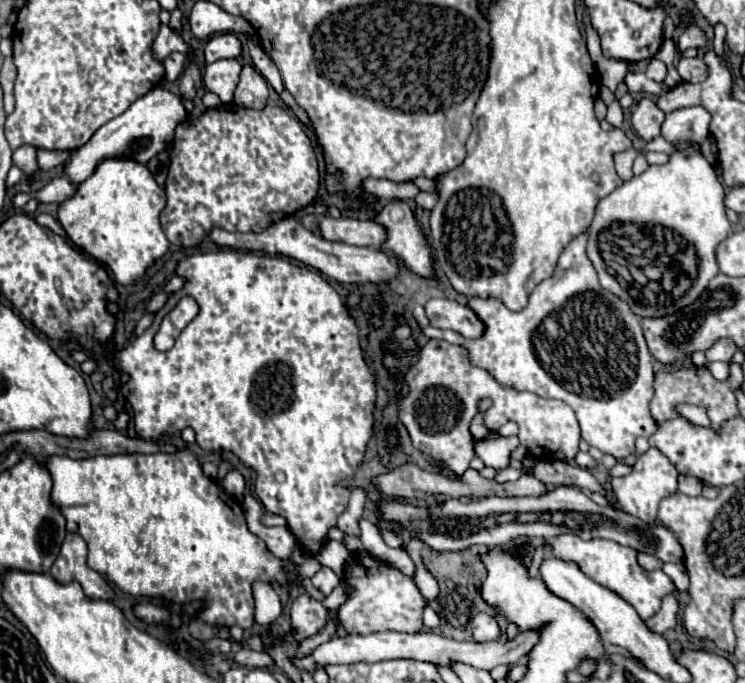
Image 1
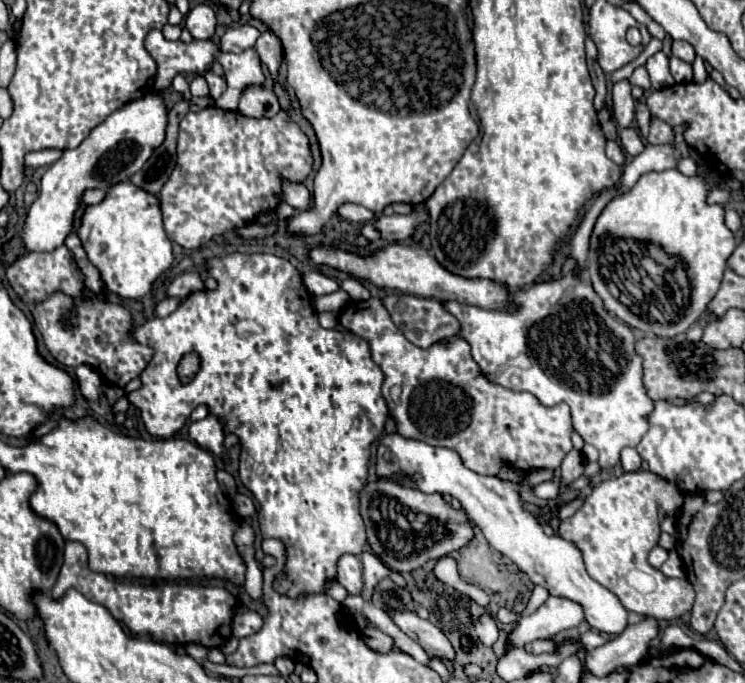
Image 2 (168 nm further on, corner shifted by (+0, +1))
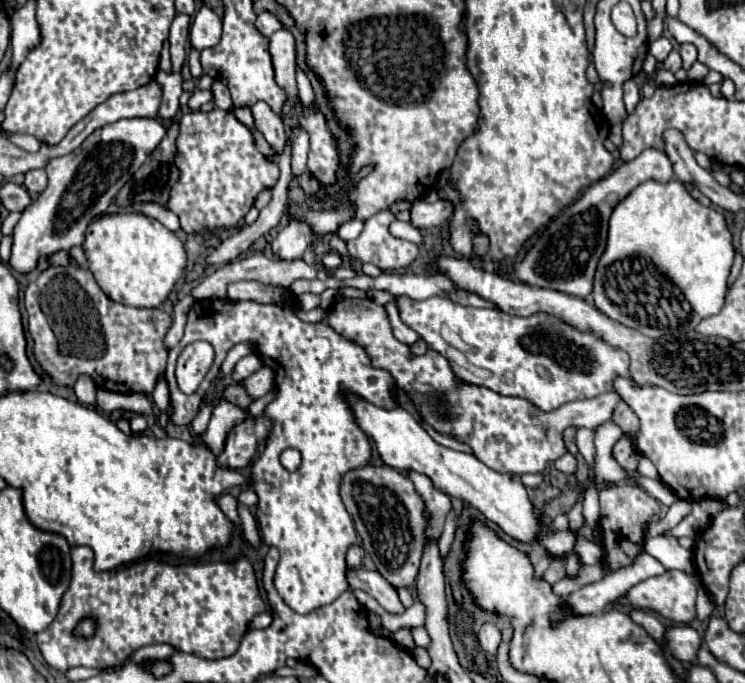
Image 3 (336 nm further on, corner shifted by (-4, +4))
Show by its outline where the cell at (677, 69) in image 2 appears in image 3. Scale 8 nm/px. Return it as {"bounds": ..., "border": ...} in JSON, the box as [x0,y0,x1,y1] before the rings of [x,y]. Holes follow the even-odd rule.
{"bounds":[663,49,681,73],"border":[[[673,49],[673,51],[669,53],[669,57],[663,61],[663,67],[665,67],[667,71],[671,71],[671,73],[677,73],[677,71],[681,69],[681,57],[679,57],[679,51],[677,51],[677,49]]]}

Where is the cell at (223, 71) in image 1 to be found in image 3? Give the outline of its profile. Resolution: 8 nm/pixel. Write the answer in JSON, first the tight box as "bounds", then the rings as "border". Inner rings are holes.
{"bounds":[211,81,233,111],"border":[[[215,81],[215,85],[213,85],[211,91],[213,91],[213,97],[215,97],[215,107],[217,107],[217,109],[233,111],[233,101],[231,101],[229,89],[227,89],[221,81]]]}

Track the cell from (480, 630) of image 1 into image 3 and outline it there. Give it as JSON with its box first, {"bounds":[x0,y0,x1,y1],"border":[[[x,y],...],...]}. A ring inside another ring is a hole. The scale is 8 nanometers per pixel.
{"bounds":[477,623,501,655],"border":[[[485,623],[485,625],[479,629],[477,637],[479,637],[479,645],[481,645],[487,653],[493,653],[493,655],[497,653],[497,647],[501,645],[501,631],[497,629],[497,625]]]}

